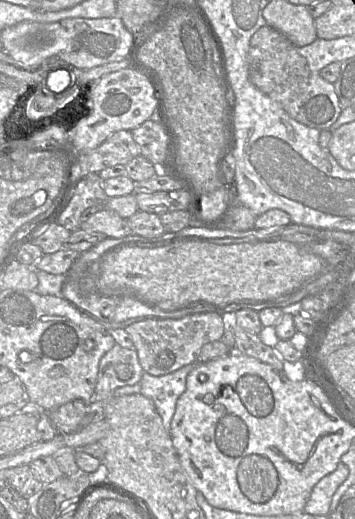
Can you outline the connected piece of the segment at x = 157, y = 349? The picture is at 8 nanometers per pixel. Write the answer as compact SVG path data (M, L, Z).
M199 312L179 319L145 318L130 324L125 331L134 343L143 370L153 376L162 376L191 363L197 363L205 344L221 340L224 322L222 315L217 312Z

